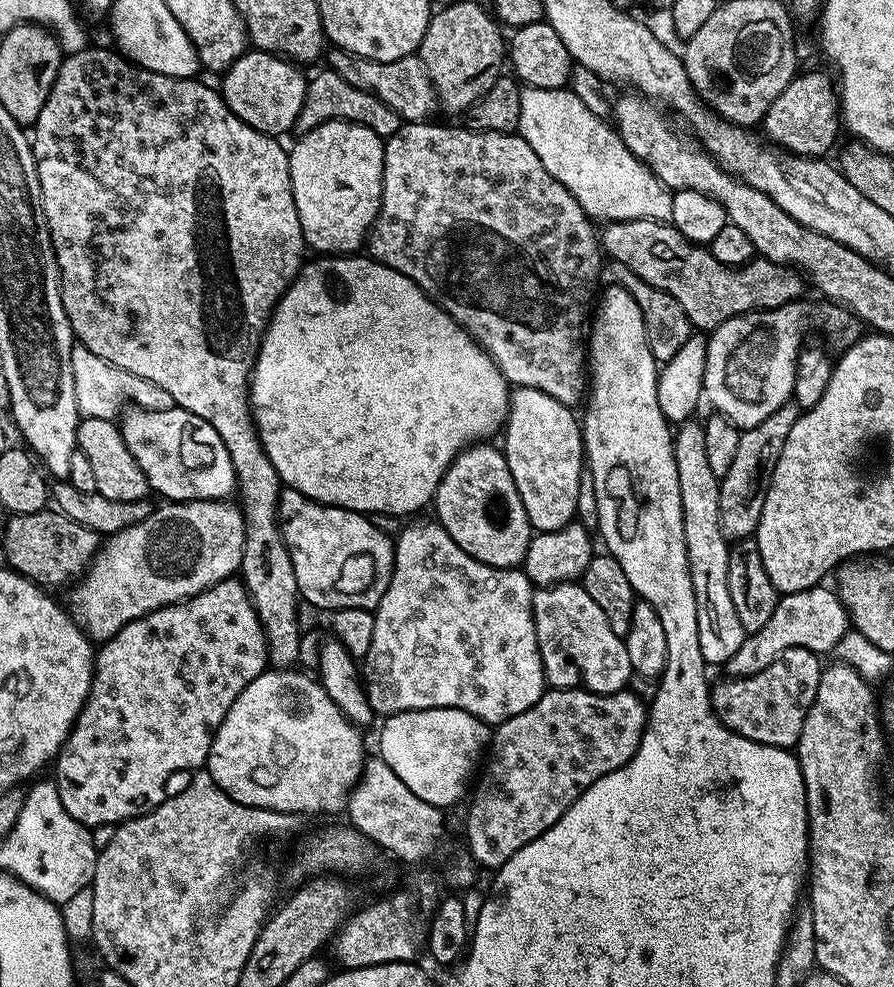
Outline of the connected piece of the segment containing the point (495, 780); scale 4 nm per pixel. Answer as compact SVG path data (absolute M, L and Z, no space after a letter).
M552 688L545 691L542 698L538 698L538 702L534 702L534 706L530 706L530 710L522 710L522 714L514 714L514 718L503 720L501 724L495 725L492 734L492 743L490 745L490 755L487 757L486 763L483 765L482 771L479 773L480 785L471 793L472 805L468 808L468 852L467 855L481 869L492 868L491 870L500 869L508 859L518 850L522 850L522 846L526 846L530 842L534 842L534 838L538 838L546 830L550 830L550 826L554 826L554 822L558 822L562 818L562 814L566 814L566 810L571 804L586 791L591 784L598 782L598 778L602 778L606 774L610 774L614 770L618 770L623 764L628 764L630 758L638 750L640 740L644 737L644 726L648 723L648 712L646 704L641 697L637 696L631 690L621 690L618 692L585 692L582 688Z

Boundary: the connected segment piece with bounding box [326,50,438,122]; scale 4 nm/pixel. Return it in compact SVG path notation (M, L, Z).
M332 50L327 53L331 71L338 73L350 86L358 86L367 92L373 92L390 110L400 115L404 122L424 122L429 119L432 111L437 111L438 97L432 89L432 80L428 77L419 55L403 56L394 62L378 62L377 60L363 60L360 56L352 56L349 52Z

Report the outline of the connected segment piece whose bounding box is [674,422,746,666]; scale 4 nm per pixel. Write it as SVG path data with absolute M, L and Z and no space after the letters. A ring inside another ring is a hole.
M685 422L674 432L674 458L678 466L678 490L682 494L682 518L686 530L686 554L694 598L698 606L698 642L702 646L705 665L727 665L745 638L742 622L734 611L728 585L729 541L720 528L721 477L710 470L706 458L706 434L703 423ZM697 423L697 424L696 424Z

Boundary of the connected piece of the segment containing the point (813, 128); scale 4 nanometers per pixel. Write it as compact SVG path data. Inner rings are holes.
M827 71L803 72L793 76L786 90L782 90L766 110L762 121L763 135L785 153L824 158L829 155L827 152L831 150L836 135L842 132L838 88Z

